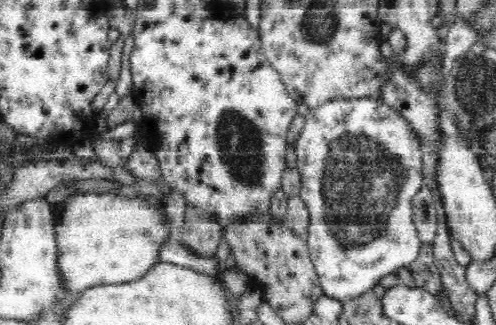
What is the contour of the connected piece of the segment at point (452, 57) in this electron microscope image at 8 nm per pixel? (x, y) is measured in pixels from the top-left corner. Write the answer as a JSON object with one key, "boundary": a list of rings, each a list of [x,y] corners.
{"boundary":[[[463,17],[457,18],[457,21],[448,28],[444,39],[444,66],[448,69],[453,68],[478,40],[477,30]]]}

